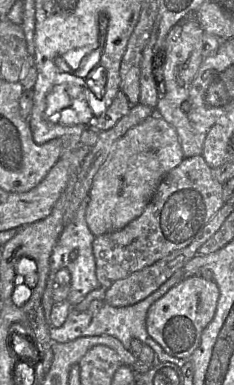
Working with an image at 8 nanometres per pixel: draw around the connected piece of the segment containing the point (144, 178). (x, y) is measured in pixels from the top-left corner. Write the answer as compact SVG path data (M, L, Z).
M154 114L130 128L111 148L93 178L85 219L96 237L120 230L139 217L162 179L184 159L175 128Z

